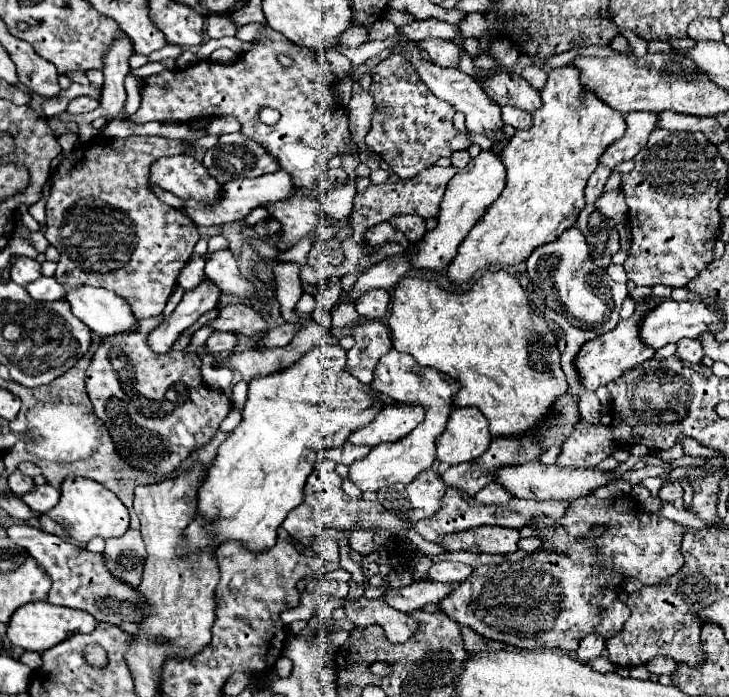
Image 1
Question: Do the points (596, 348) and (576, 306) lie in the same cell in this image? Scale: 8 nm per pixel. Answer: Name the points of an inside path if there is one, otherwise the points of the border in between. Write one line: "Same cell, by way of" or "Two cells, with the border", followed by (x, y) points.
Two cells, with the border (576, 367), (575, 359), (579, 354), (580, 348), (587, 341), (591, 341), (591, 339), (607, 333), (607, 331), (612, 331), (616, 326)

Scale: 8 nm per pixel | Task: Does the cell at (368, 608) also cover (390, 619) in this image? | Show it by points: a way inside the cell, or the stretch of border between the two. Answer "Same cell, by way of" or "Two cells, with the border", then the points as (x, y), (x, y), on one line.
Same cell, by way of (379, 611)

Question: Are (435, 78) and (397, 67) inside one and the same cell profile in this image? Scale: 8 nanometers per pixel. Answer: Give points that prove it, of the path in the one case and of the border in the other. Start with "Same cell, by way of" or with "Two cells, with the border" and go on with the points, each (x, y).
Two cells, with the border (395, 50), (399, 51), (411, 63), (419, 74), (421, 81), (427, 85), (428, 90), (431, 90), (435, 97), (451, 103), (456, 111)

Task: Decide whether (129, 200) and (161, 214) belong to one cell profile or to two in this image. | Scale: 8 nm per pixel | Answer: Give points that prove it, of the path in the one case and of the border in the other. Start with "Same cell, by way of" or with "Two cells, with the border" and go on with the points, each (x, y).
Same cell, by way of (150, 199)

